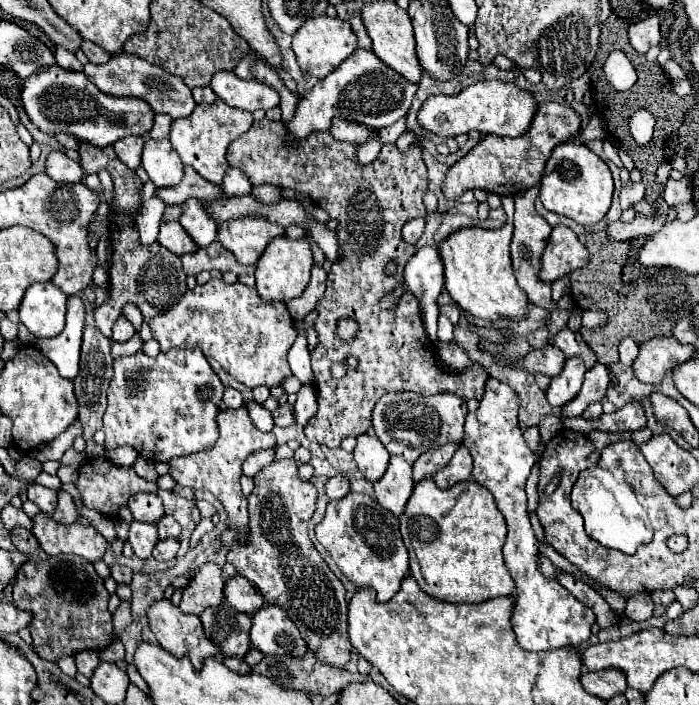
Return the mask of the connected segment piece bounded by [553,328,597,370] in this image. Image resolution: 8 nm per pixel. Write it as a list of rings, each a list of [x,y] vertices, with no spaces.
[[[563,328],[557,336],[555,336],[555,346],[563,350],[565,358],[573,358],[573,356],[579,356],[583,362],[585,362],[585,368],[593,368],[597,358],[595,358],[595,352],[587,346],[587,342],[583,340],[583,336],[579,332],[571,332],[569,328]]]

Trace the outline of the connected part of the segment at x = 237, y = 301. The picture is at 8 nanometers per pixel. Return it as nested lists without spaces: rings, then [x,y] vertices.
[[[209,280],[203,286],[197,284],[169,312],[155,316],[149,326],[153,338],[161,344],[161,352],[171,348],[199,348],[247,388],[261,384],[279,386],[283,378],[291,376],[287,352],[297,332],[285,304],[265,304],[255,288],[239,282],[233,286],[223,280]]]

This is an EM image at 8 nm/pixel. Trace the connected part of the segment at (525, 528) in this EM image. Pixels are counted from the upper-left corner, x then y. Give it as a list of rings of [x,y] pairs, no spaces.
[[[489,378],[485,384],[485,396],[479,402],[477,412],[467,414],[463,444],[473,456],[473,478],[493,494],[495,504],[507,522],[507,540],[503,546],[503,556],[517,586],[515,598],[519,600],[511,616],[511,626],[519,646],[533,652],[563,646],[579,646],[583,640],[589,638],[595,614],[589,606],[575,600],[571,592],[565,590],[557,580],[549,580],[539,574],[539,542],[529,522],[525,496],[525,482],[537,458],[523,440],[523,434],[517,424],[517,408],[517,394],[499,380]]]

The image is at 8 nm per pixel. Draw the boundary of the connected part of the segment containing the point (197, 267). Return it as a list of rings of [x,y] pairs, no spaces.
[[[215,241],[205,248],[199,248],[199,252],[195,254],[185,254],[181,258],[183,262],[183,270],[187,276],[197,276],[203,270],[219,270],[219,272],[233,272],[233,274],[253,274],[255,266],[243,266],[235,260],[235,256],[231,256],[231,252],[227,252],[225,248]]]

